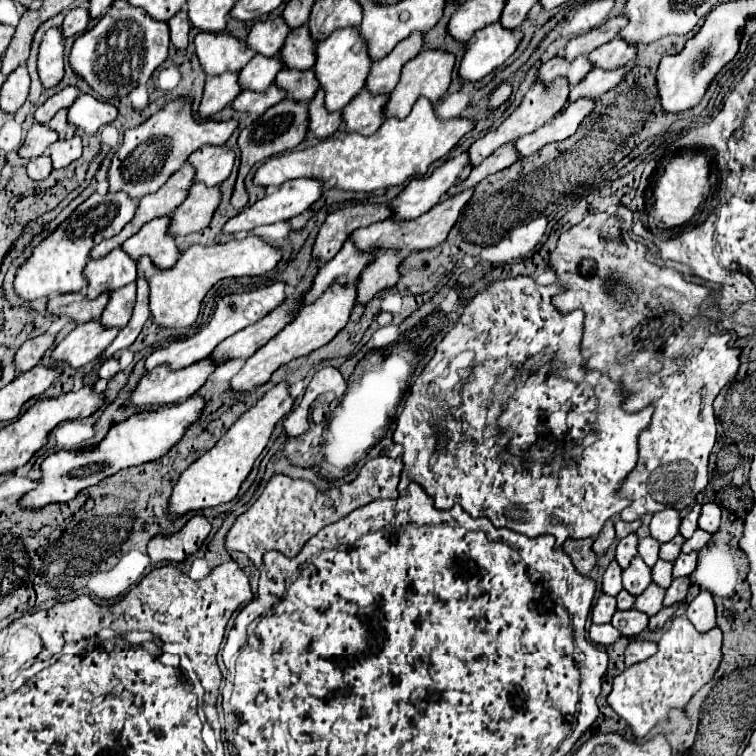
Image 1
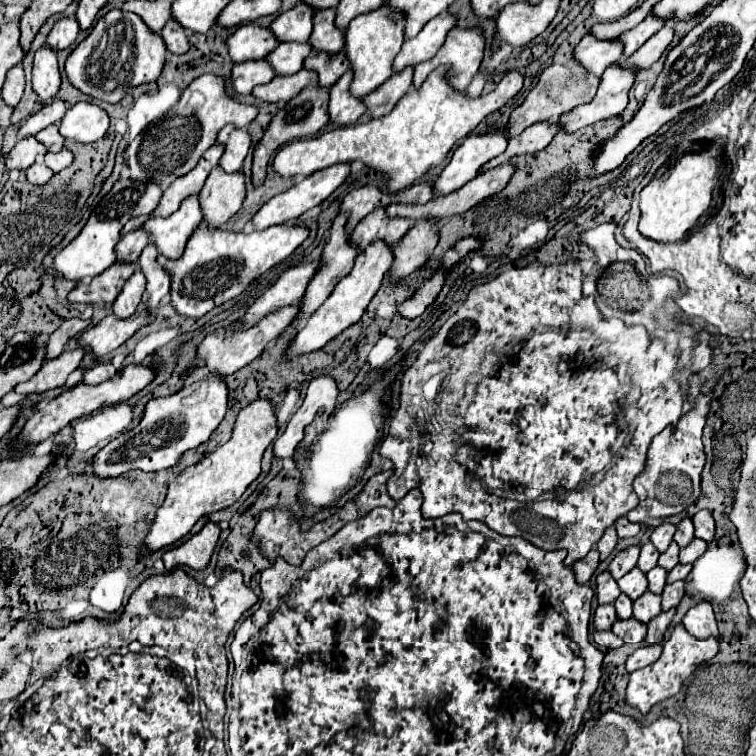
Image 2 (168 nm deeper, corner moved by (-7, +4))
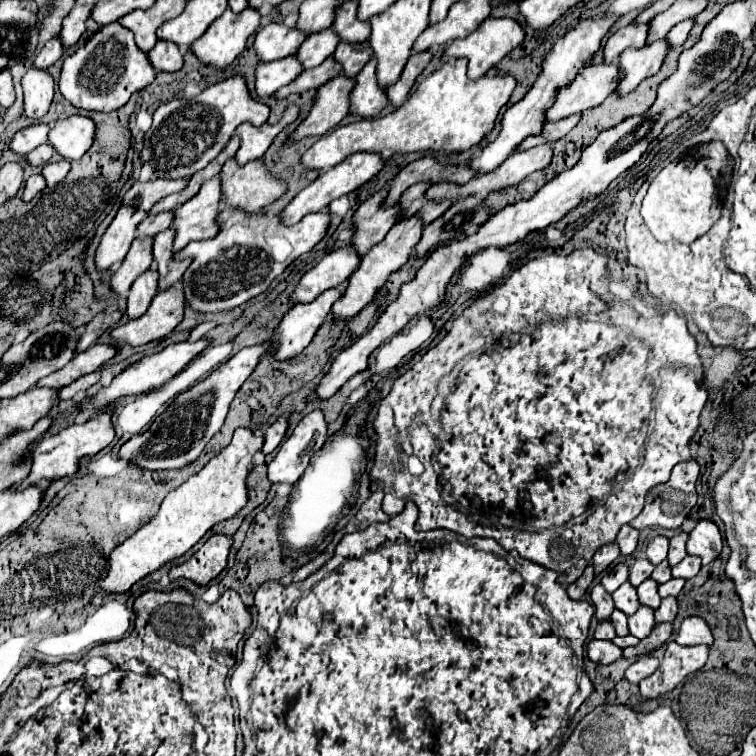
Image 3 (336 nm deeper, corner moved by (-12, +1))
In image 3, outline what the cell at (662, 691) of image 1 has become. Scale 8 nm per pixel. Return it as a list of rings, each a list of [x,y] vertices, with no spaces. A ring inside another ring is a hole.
[[[676,641],[668,643],[666,655],[660,667],[646,679],[640,681],[640,693],[644,699],[658,699],[660,695],[670,693],[678,683],[686,679],[686,675],[696,673],[708,661],[710,647],[708,645],[678,645]]]

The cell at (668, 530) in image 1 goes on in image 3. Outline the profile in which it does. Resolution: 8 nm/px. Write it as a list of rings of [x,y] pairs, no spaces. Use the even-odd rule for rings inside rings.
[[[656,535],[656,537],[648,543],[646,557],[648,557],[654,565],[658,565],[658,563],[664,561],[666,555],[668,555],[668,543],[670,543],[668,537],[664,537],[664,535]]]

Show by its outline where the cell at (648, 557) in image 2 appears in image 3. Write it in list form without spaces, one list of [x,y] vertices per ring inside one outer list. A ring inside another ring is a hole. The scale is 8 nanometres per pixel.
[[[642,557],[642,559],[636,559],[634,565],[630,567],[628,579],[630,579],[630,583],[634,583],[634,587],[638,587],[642,581],[646,581],[652,575],[652,571],[654,571],[654,565],[648,563],[646,557]]]

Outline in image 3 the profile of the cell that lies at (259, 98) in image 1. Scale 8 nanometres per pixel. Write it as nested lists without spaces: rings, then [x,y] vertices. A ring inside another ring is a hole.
[[[330,57],[322,65],[318,65],[314,69],[308,69],[308,71],[302,71],[292,83],[288,83],[282,89],[278,89],[274,93],[274,97],[276,99],[284,99],[284,97],[290,97],[290,95],[296,95],[296,93],[304,93],[308,89],[316,89],[316,87],[324,85],[326,81],[334,79],[340,73],[342,73],[342,67]]]

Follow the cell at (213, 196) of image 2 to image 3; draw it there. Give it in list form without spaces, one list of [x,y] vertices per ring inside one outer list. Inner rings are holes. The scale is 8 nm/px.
[[[230,159],[224,163],[220,179],[222,203],[246,213],[260,211],[286,191],[286,183],[274,179],[262,159],[246,163],[244,167],[238,167],[236,159]]]

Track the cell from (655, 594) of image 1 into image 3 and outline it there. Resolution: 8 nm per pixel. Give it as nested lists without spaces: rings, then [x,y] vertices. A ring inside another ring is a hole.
[[[642,605],[630,619],[628,619],[628,625],[630,625],[630,633],[638,639],[644,639],[652,633],[656,621],[654,621],[654,609],[652,607],[646,607]]]

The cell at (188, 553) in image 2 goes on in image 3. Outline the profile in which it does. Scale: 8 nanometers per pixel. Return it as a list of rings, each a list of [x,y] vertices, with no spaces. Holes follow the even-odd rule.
[[[216,533],[212,535],[188,561],[170,569],[170,579],[192,579],[198,585],[206,585],[210,579],[218,577],[218,573],[226,567],[228,551],[232,547],[232,537]]]

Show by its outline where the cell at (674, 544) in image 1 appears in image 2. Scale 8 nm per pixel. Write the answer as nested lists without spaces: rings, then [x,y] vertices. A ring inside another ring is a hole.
[[[673,542],[673,544],[671,544],[671,546],[669,546],[661,556],[659,556],[657,566],[665,568],[665,570],[671,570],[671,568],[675,568],[677,560],[679,560],[679,546]]]

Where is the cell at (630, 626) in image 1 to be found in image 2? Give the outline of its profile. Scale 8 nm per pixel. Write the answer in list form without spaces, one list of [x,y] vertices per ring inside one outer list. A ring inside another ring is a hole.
[[[629,618],[629,620],[617,620],[611,628],[611,632],[615,632],[619,638],[623,638],[625,642],[633,642],[633,644],[639,644],[643,642],[645,634],[647,634],[647,626],[639,624],[637,620]]]

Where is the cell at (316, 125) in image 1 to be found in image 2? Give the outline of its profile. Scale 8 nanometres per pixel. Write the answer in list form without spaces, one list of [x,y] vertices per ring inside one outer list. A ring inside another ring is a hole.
[[[347,70],[339,82],[331,86],[331,100],[329,100],[329,114],[331,114],[331,124],[335,126],[347,126],[355,124],[365,112],[365,104],[361,98],[351,96],[347,88],[351,86],[351,70]]]

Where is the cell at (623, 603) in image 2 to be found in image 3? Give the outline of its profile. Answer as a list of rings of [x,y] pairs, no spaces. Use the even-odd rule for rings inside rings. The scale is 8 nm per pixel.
[[[614,609],[614,613],[612,613],[610,621],[614,623],[614,627],[616,627],[616,633],[618,633],[620,637],[628,635],[628,615],[624,615],[620,609]]]

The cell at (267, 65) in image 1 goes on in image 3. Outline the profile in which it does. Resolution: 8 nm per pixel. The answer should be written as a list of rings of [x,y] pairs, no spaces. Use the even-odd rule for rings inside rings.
[[[324,29],[316,35],[308,35],[304,43],[296,49],[294,57],[302,63],[304,69],[312,69],[322,61],[326,61],[338,43],[340,39],[336,39],[336,33],[332,29]]]

